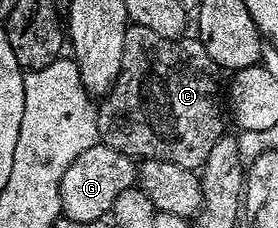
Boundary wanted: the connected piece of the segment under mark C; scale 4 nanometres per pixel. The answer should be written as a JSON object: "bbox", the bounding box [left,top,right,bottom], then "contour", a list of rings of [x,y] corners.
{"bbox":[97,24,223,171],"contour":[[[130,24],[127,35],[123,39],[123,63],[121,70],[117,76],[116,83],[109,88],[109,92],[104,94],[103,100],[97,105],[97,136],[100,144],[111,147],[115,151],[125,153],[134,159],[148,159],[150,161],[166,161],[167,163],[175,163],[184,169],[194,171],[200,170],[204,165],[207,155],[211,155],[211,147],[215,147],[215,143],[223,136],[221,129],[221,107],[223,111],[223,85],[217,82],[219,68],[216,63],[208,55],[203,43],[196,36],[182,36],[180,39],[175,37],[164,37],[163,35],[155,35],[155,31],[151,31],[151,27],[143,27],[142,25]]]}

